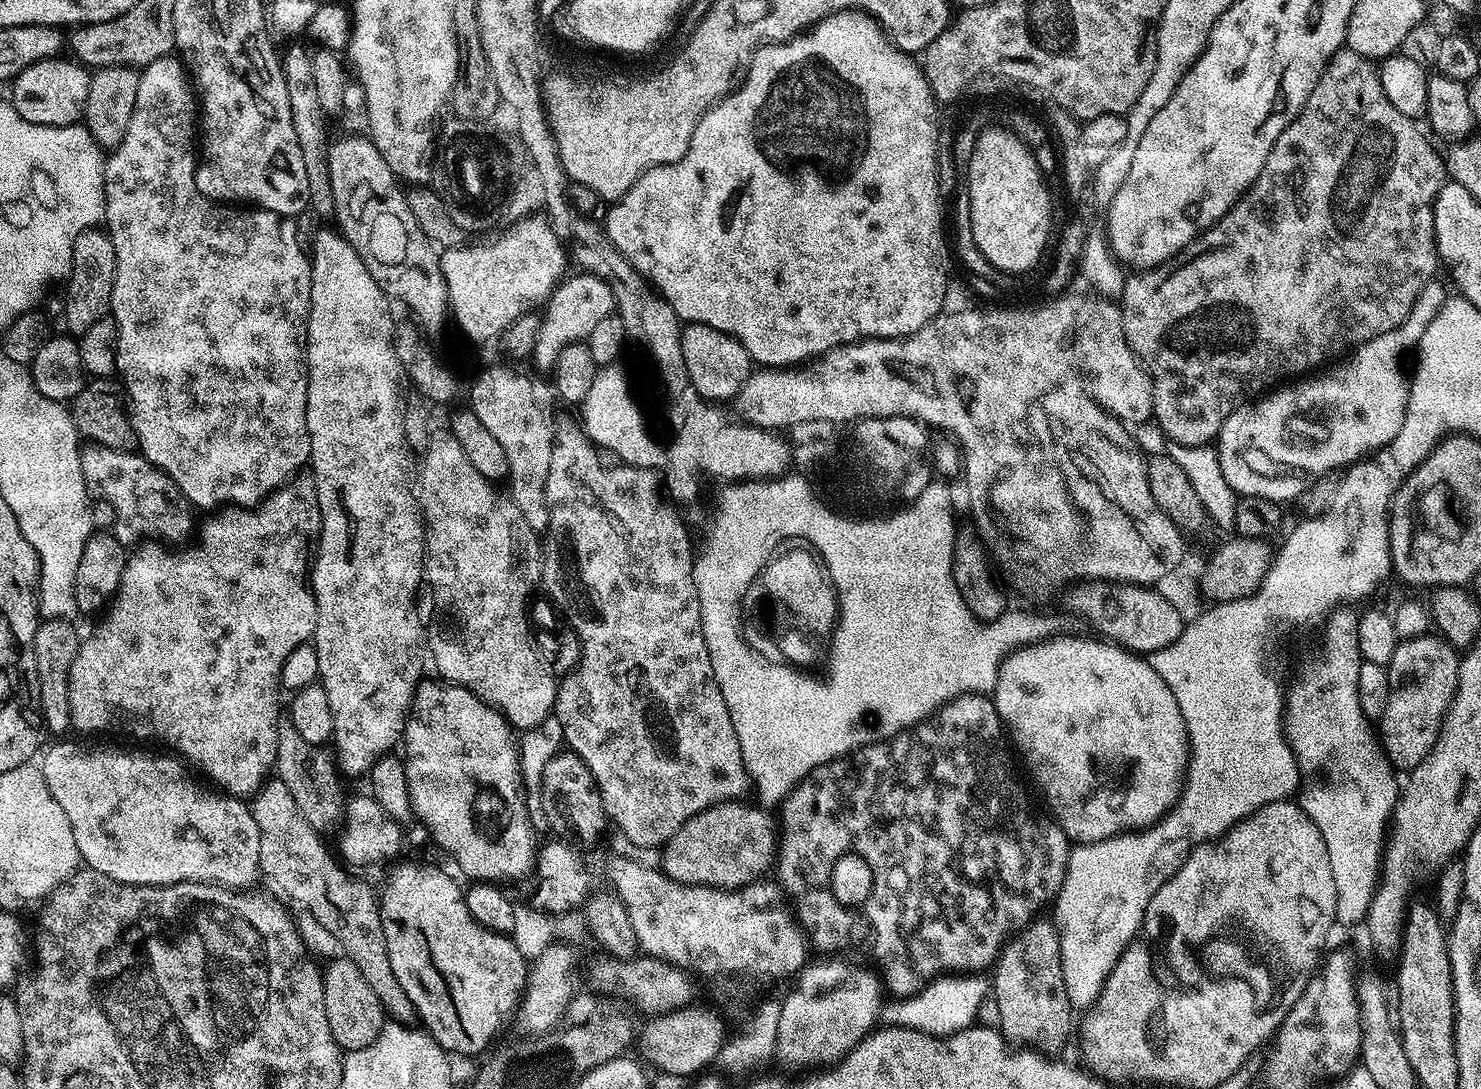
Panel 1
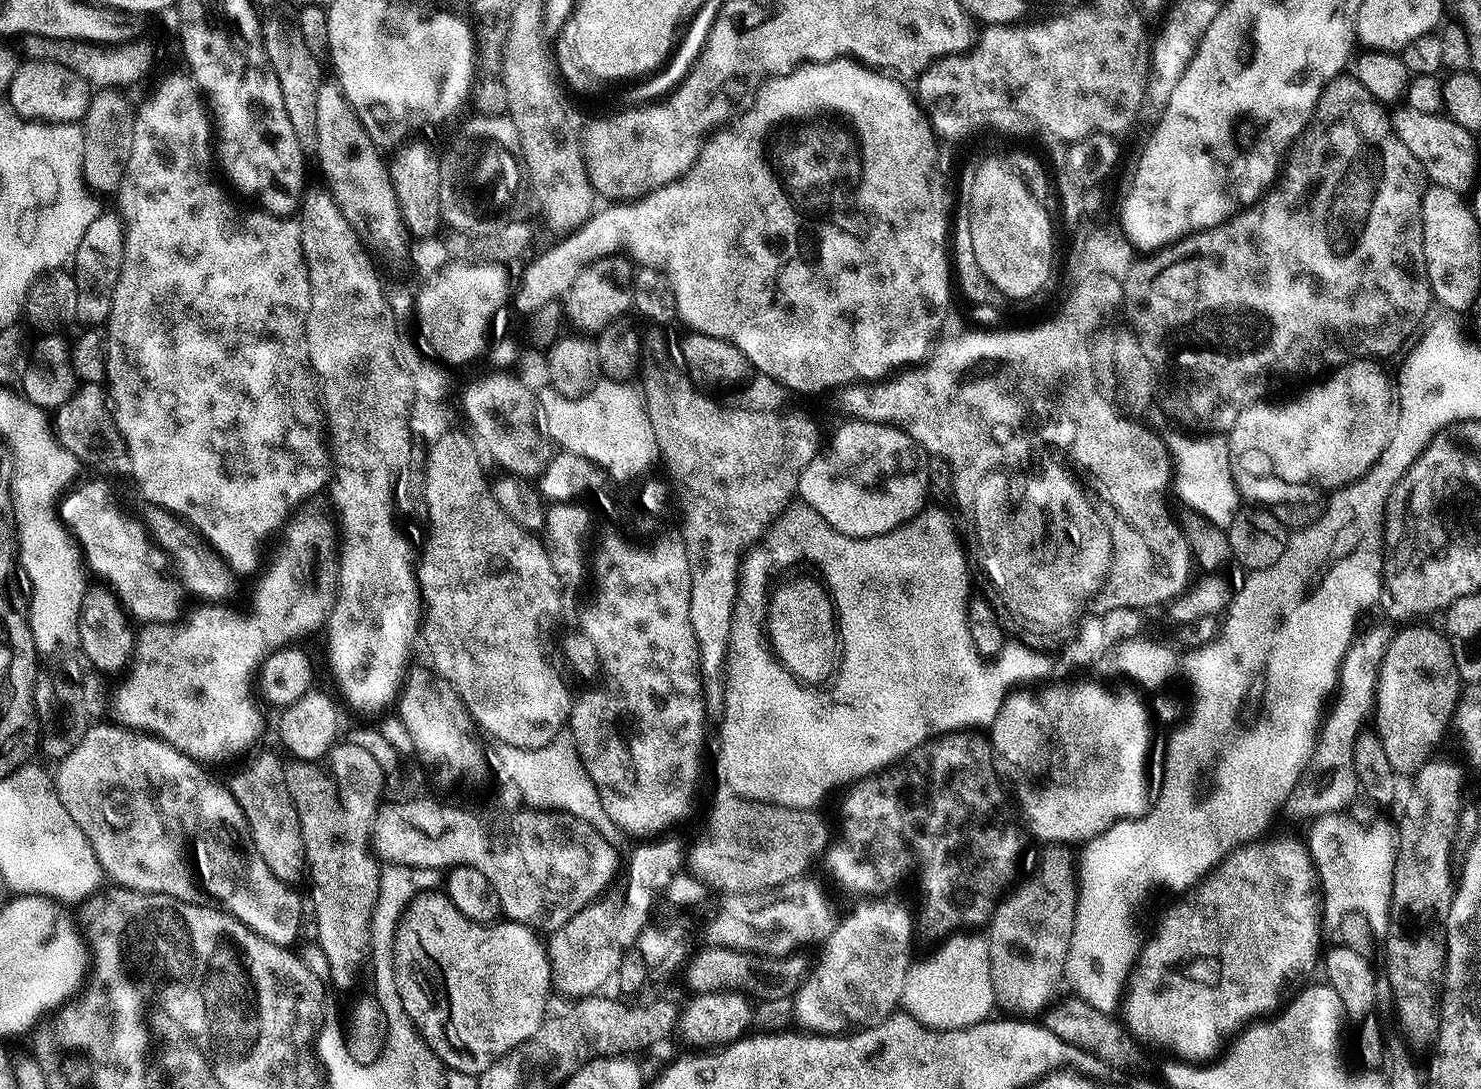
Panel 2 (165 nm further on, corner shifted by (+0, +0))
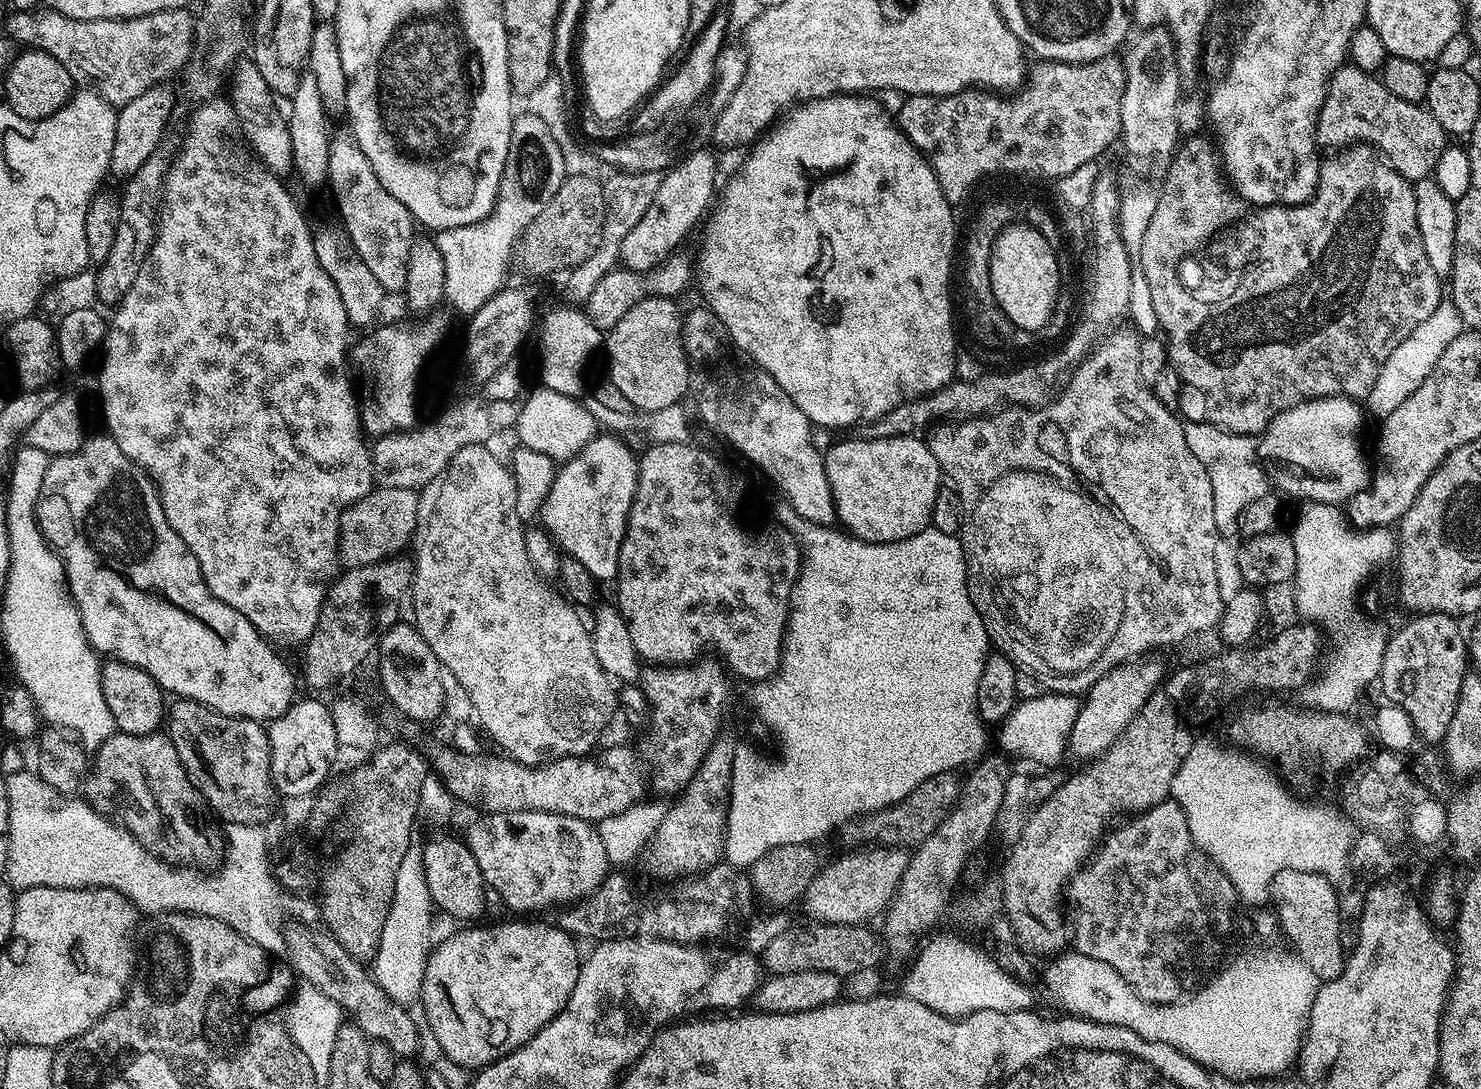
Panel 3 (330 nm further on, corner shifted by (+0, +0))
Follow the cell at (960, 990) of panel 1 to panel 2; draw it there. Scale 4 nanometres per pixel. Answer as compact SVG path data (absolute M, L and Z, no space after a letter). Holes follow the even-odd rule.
M958 934L946 939L924 962L913 963L900 1004L928 1028L948 1031L983 1023L997 1002L987 937Z

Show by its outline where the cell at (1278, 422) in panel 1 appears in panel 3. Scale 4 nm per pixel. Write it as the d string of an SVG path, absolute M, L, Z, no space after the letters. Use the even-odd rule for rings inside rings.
M1351 396L1307 400L1280 412L1268 423L1258 447L1263 463L1270 469L1271 483L1275 487L1277 484L1285 497L1340 506L1369 487L1370 462L1364 457L1363 440L1366 412L1356 404Z

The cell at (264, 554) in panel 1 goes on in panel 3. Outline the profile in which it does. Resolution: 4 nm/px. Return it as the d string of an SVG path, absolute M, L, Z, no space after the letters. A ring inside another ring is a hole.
M383 488L346 508L340 517L339 559L343 563L345 560L348 568L359 568L366 564L378 564L389 556L403 553L420 520L418 497L417 490Z

